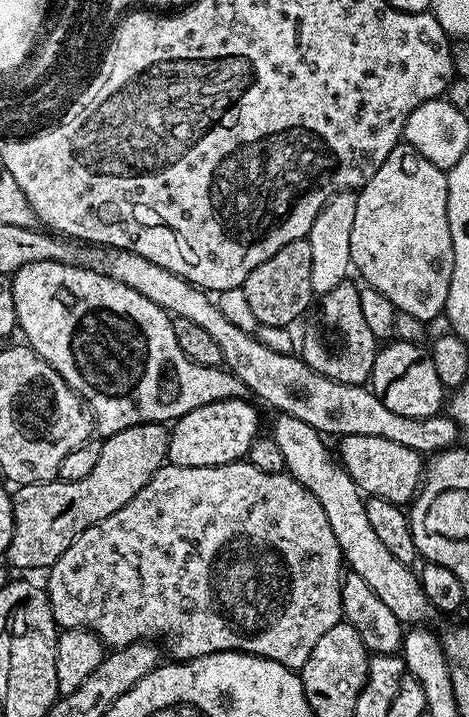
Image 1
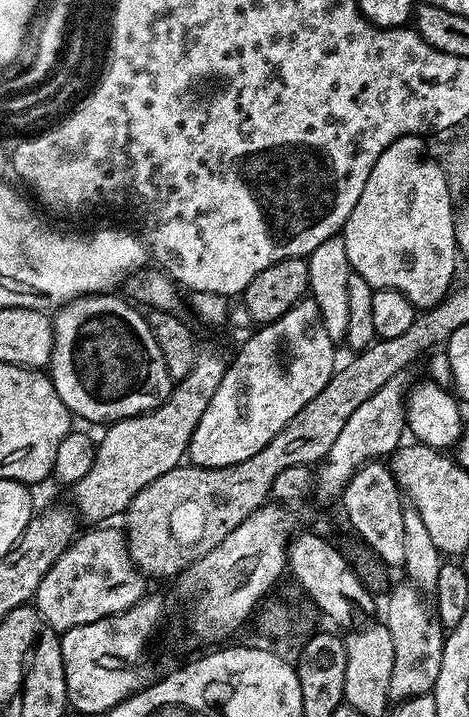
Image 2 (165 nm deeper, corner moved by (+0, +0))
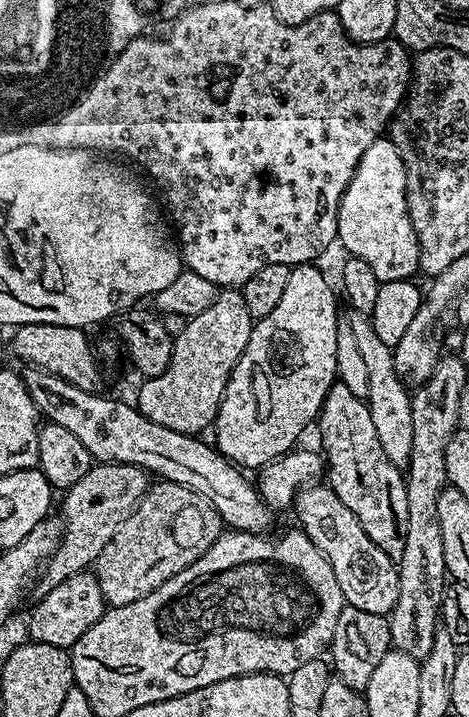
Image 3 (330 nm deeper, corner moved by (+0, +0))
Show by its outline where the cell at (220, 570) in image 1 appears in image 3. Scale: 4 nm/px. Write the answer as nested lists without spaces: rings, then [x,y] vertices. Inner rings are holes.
[[[88,570],[70,574],[66,582],[54,586],[39,598],[41,600],[30,608],[32,617],[28,635],[37,644],[49,644],[65,650],[74,647],[78,638],[82,638],[82,634],[86,634],[86,630],[90,630],[90,626],[94,626],[94,622],[98,622],[106,611],[104,595],[100,592],[95,575]]]

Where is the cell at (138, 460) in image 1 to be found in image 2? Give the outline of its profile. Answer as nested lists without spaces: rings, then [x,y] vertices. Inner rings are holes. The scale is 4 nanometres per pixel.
[[[197,351],[190,374],[175,381],[171,394],[158,407],[125,420],[113,420],[103,429],[104,437],[99,437],[90,474],[70,488],[70,504],[81,521],[89,520],[89,525],[100,526],[111,521],[108,520],[111,516],[119,517],[127,512],[138,490],[146,490],[154,478],[162,478],[162,474],[185,463],[190,438],[222,383],[225,367],[222,353]]]

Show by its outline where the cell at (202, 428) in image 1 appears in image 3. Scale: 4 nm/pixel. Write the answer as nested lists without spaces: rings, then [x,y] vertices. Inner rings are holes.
[[[311,263],[297,264],[292,268],[290,282],[286,282],[278,307],[271,314],[266,314],[266,318],[253,323],[250,342],[246,342],[246,350],[242,358],[238,358],[228,379],[216,415],[214,447],[241,469],[259,470],[270,461],[293,451],[304,427],[319,417],[330,386],[337,383],[338,322],[341,317],[336,313],[336,292],[316,267],[315,263]]]

